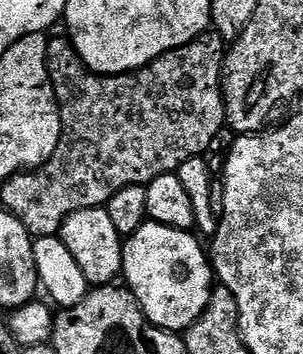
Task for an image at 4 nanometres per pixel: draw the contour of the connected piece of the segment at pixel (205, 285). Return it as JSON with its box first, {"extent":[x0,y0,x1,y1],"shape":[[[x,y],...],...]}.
{"extent":[121,220,214,334],"shape":[[[146,220],[145,225],[124,242],[121,251],[124,284],[141,304],[145,318],[158,329],[184,334],[203,315],[214,291],[210,254],[196,239],[192,232]]]}

